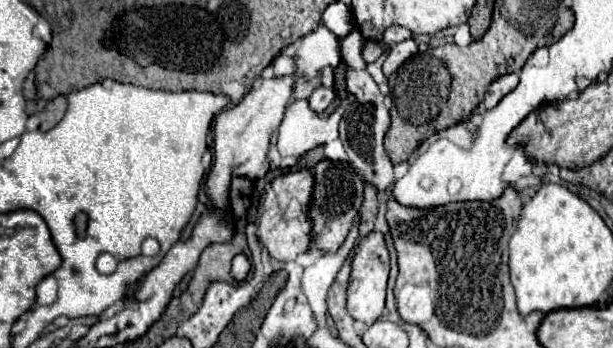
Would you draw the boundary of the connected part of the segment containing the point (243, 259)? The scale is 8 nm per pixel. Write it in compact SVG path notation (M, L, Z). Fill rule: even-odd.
M245 252L237 254L237 256L233 258L233 264L231 264L231 276L233 276L233 280L241 282L241 280L247 278L249 272L251 272L251 262L249 262L249 258L245 256Z

